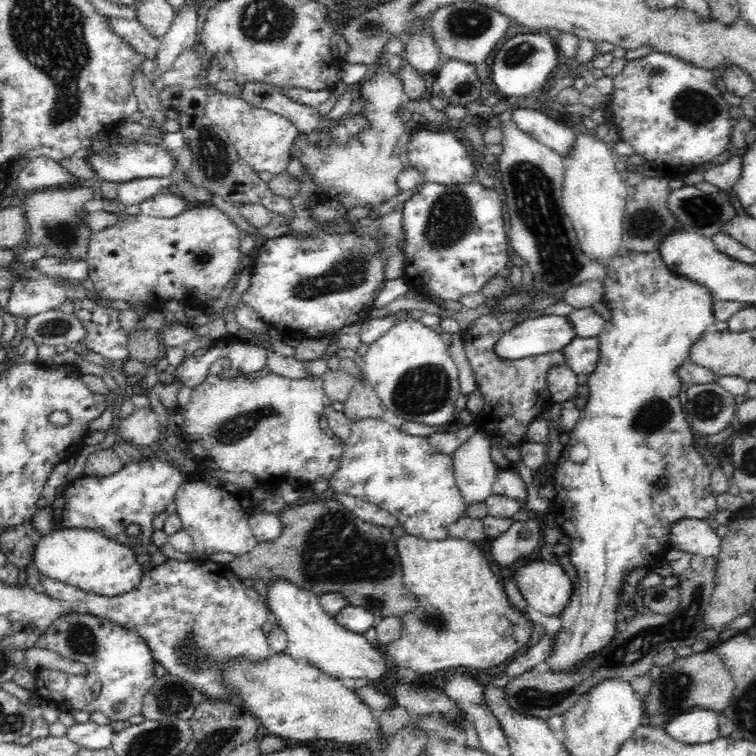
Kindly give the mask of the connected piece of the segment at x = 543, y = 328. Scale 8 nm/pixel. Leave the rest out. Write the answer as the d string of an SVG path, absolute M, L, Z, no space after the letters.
M540 316L515 327L498 339L498 356L517 360L562 351L577 337L567 316Z

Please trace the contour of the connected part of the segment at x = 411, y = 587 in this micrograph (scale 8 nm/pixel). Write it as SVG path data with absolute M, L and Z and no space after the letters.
M404 534L397 538L397 549L403 567L403 583L416 602L416 608L400 616L402 636L384 644L386 659L396 668L412 669L420 675L454 666L486 670L512 658L530 640L533 622L510 604L504 586L474 541L450 536L444 540L426 540Z

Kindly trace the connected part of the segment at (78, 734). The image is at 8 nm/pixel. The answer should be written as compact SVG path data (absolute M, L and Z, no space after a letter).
M89 720L82 723L76 722L66 731L68 739L88 750L110 748L114 734L114 729L109 724L99 725Z

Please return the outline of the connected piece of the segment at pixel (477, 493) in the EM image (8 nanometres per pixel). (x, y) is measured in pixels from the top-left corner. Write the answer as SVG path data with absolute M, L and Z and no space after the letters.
M476 432L452 455L454 476L466 505L484 501L493 493L498 472L490 457L492 442Z

